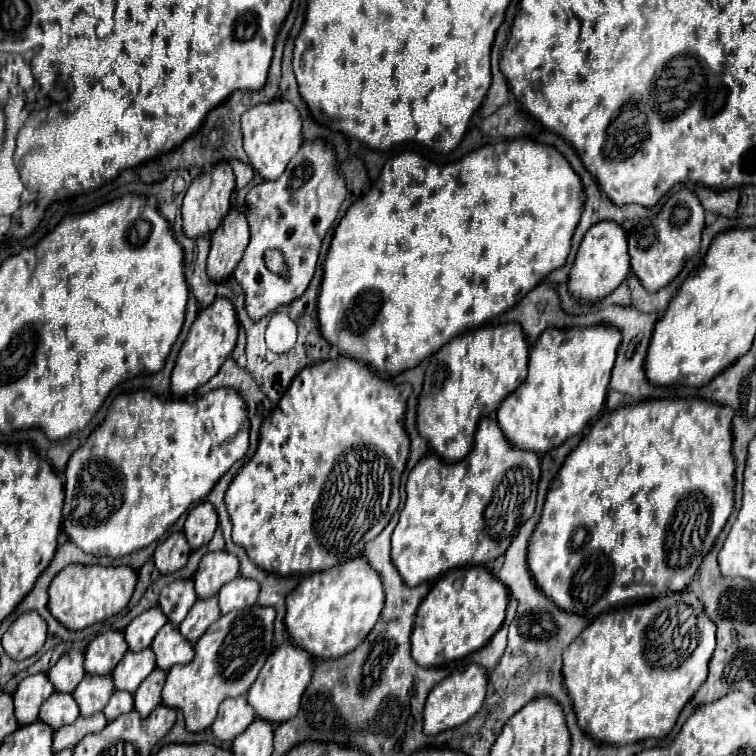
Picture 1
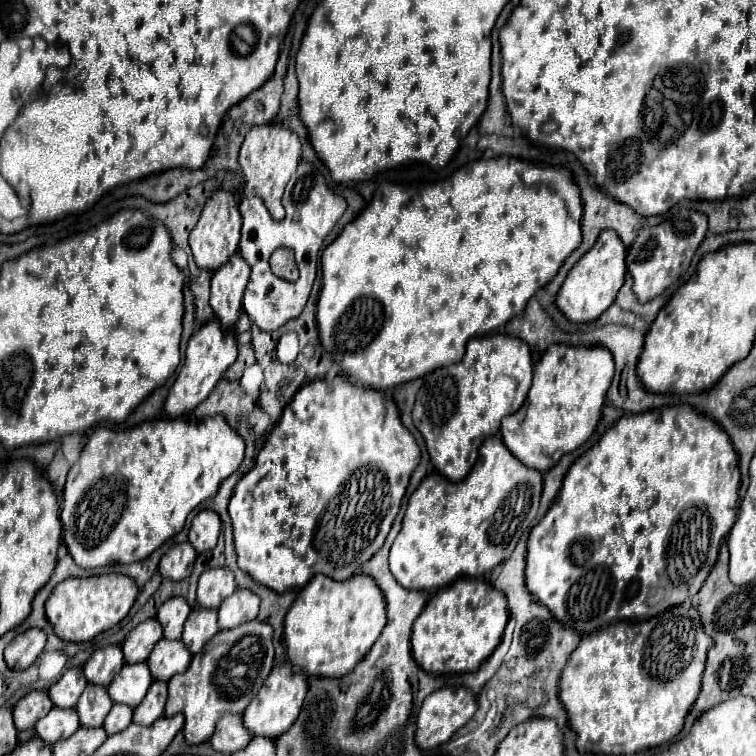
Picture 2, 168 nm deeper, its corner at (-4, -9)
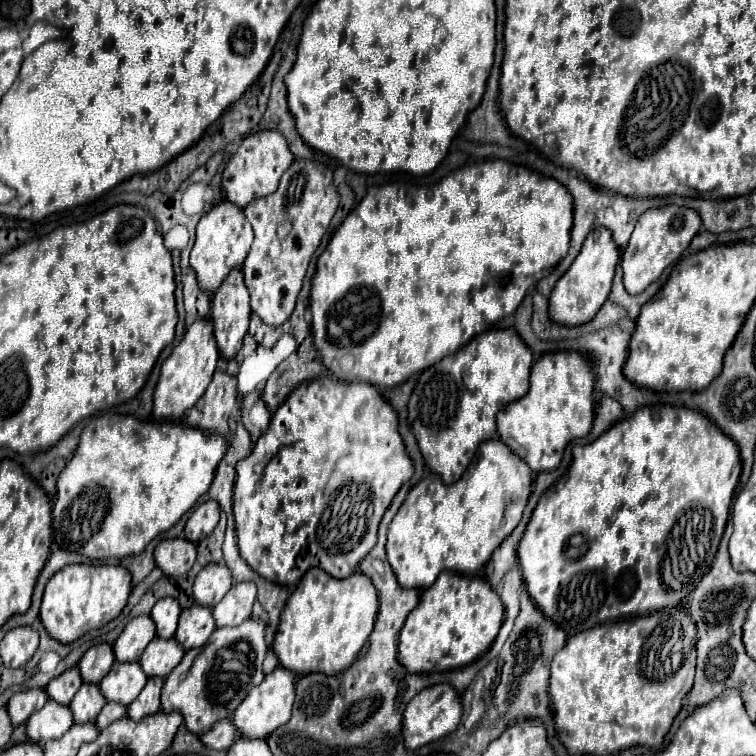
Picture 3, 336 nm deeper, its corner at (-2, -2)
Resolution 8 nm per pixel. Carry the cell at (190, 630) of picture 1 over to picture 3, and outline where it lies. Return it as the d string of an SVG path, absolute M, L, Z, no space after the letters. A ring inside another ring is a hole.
M194 604L192 608L182 610L178 630L174 634L176 642L184 648L200 648L206 644L208 636L214 632L214 618L212 618L212 608Z

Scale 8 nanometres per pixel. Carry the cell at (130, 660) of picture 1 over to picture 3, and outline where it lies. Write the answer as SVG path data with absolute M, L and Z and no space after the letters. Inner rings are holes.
M114 662L110 672L100 682L100 690L106 700L128 706L146 686L146 680L148 676L138 662Z

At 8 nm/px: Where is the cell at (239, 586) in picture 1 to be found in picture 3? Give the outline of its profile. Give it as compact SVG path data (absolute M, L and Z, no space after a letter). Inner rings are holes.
M238 582L230 592L212 608L216 626L238 626L252 614L252 604L256 600L256 584Z

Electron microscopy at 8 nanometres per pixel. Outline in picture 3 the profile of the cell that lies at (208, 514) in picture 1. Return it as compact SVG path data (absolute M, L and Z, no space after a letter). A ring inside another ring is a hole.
M208 500L204 504L200 504L188 518L186 528L184 528L184 536L190 542L200 542L204 536L208 536L220 518L220 508L216 500Z

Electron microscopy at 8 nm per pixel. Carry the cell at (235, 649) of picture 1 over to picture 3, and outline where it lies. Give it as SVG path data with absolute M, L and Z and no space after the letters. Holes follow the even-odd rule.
M248 618L240 626L234 628L216 628L204 648L196 654L196 658L190 662L188 672L184 672L184 660L178 664L170 676L164 680L162 686L162 710L174 712L178 710L184 716L184 724L194 734L204 734L216 720L230 718L232 712L238 708L238 704L246 698L246 694L258 686L264 680L262 674L262 660L266 656L266 640L264 640L264 628L266 624L260 618Z

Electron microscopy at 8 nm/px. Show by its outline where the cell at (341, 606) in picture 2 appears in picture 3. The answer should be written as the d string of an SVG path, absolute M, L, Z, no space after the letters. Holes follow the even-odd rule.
M310 568L280 614L280 626L272 648L282 668L288 668L294 674L320 672L338 676L350 668L366 644L376 614L378 592L368 576L354 572L350 578L336 580L322 572L322 568Z

